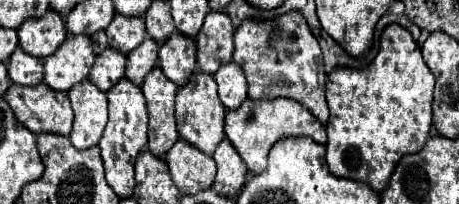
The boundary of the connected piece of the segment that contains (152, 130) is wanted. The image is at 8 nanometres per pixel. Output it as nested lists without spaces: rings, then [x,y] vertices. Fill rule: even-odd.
[[[161,68],[151,70],[141,86],[149,108],[149,144],[153,156],[163,158],[179,140],[175,130],[175,94],[177,86],[165,78]]]

